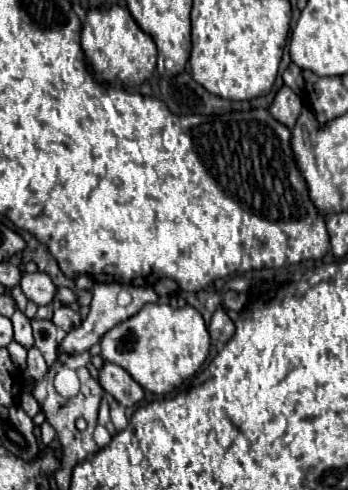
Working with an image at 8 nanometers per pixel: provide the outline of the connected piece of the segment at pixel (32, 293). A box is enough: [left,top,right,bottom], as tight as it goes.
[20,273,56,305]

